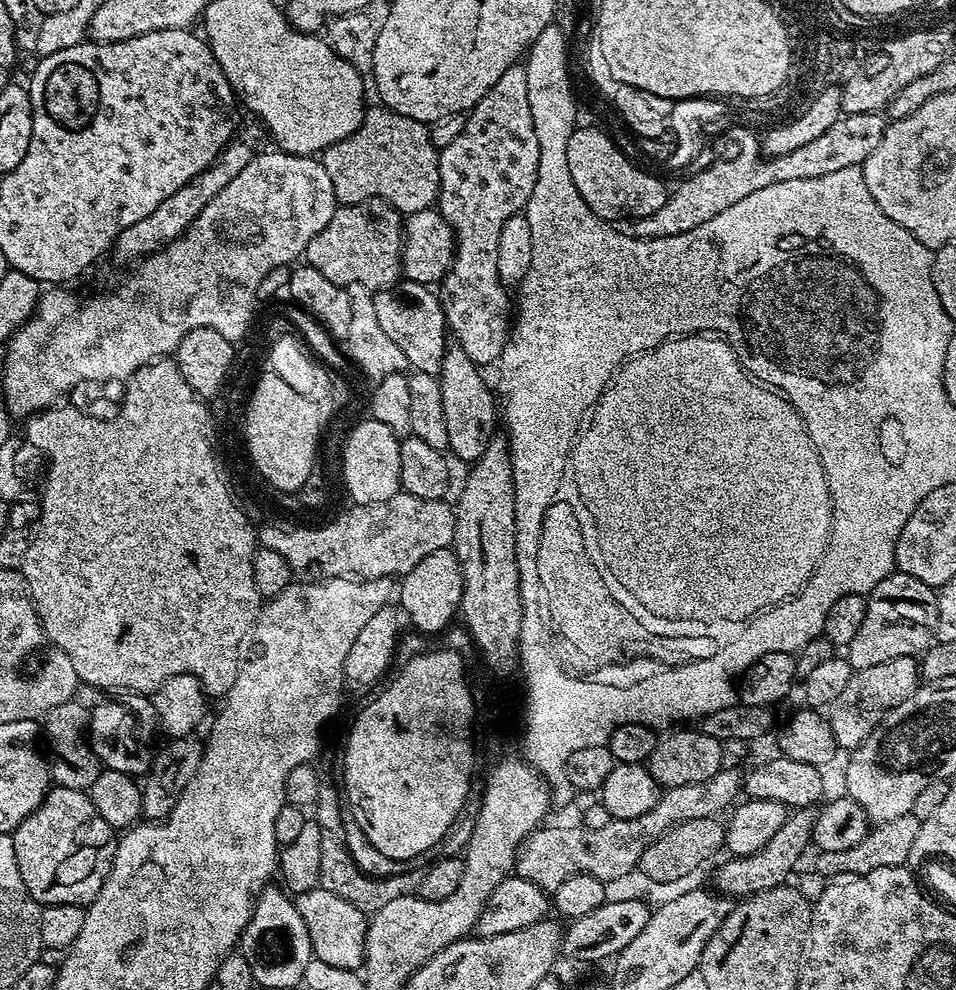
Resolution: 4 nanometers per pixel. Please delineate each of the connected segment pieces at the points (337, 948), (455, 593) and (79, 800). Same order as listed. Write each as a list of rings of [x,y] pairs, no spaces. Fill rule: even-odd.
[[[319,886],[296,894],[294,899],[296,916],[306,922],[306,934],[310,934],[313,957],[330,966],[359,969],[364,963],[364,943],[368,933],[366,913],[358,910],[358,906],[350,906],[346,898],[338,898],[338,894],[330,894],[330,890]]]
[[[443,548],[434,550],[434,554],[426,554],[414,570],[403,576],[398,584],[398,604],[411,627],[413,624],[420,632],[440,632],[455,616],[457,619],[463,593],[462,566],[452,548]]]
[[[52,786],[43,802],[14,829],[11,837],[22,882],[26,882],[26,890],[37,904],[87,906],[102,890],[110,874],[118,832],[94,810],[87,791]]]

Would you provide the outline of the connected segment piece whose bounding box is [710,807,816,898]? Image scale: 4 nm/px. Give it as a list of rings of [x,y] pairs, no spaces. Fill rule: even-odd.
[[[811,807],[795,809],[789,815],[786,826],[782,826],[782,830],[778,830],[778,834],[774,834],[774,838],[770,838],[770,842],[766,842],[762,850],[749,856],[732,856],[716,873],[712,872],[711,887],[724,898],[747,898],[756,892],[770,890],[785,883],[789,879],[787,876],[792,871],[791,876],[797,871],[796,863],[803,858],[804,851],[810,848],[815,825],[816,812]]]

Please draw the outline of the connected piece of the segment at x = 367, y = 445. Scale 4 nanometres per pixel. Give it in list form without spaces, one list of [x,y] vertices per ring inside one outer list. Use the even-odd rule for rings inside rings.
[[[371,418],[352,428],[344,444],[344,488],[352,504],[386,502],[401,491],[400,487],[400,440],[390,426]]]

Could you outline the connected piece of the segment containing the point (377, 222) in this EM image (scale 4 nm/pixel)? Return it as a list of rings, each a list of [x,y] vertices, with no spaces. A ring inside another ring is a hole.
[[[384,200],[337,207],[334,218],[310,238],[303,259],[330,282],[341,286],[361,284],[373,290],[393,287],[401,279],[400,250],[404,238],[401,213]]]

